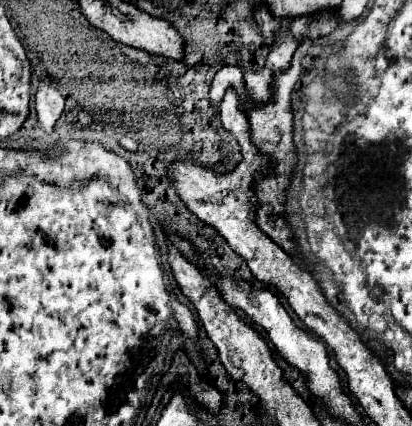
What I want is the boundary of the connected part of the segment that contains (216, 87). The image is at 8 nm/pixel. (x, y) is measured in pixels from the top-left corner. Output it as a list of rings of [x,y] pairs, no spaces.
[[[223,66],[211,84],[211,102],[221,104],[221,98],[227,88],[235,88],[239,96],[245,98],[245,84],[243,84],[243,70],[237,66]]]

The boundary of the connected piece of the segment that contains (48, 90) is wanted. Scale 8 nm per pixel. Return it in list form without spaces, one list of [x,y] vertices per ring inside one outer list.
[[[41,82],[35,96],[35,110],[37,110],[39,126],[45,132],[51,132],[55,128],[59,116],[63,114],[63,106],[65,106],[65,98],[59,94],[59,90],[49,82]]]

